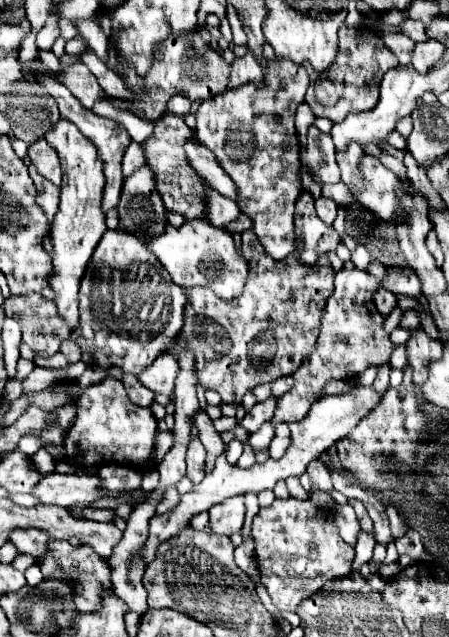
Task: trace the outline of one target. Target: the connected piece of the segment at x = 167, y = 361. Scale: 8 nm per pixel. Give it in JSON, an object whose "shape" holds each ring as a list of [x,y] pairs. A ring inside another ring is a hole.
{"shape":[[[162,353],[154,363],[138,375],[138,379],[152,391],[172,395],[174,391],[174,381],[178,375],[178,361],[174,359],[172,353]]]}

